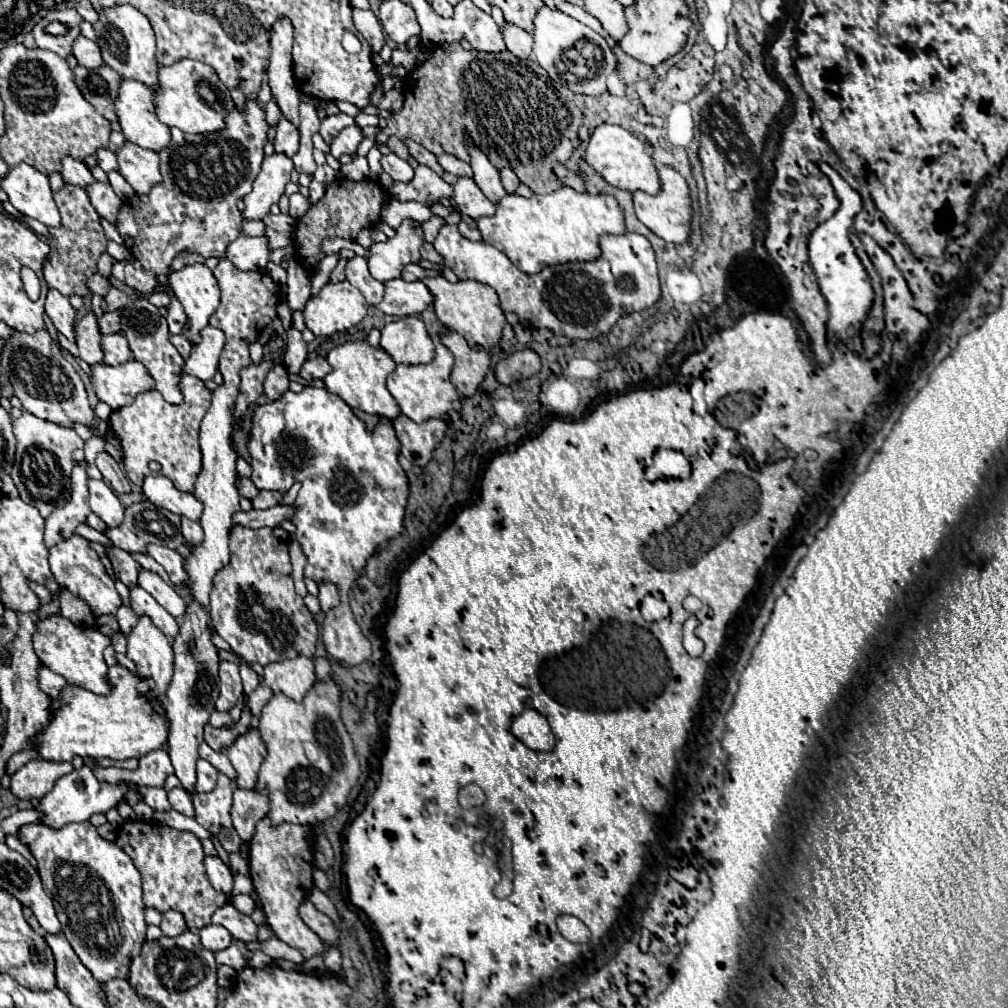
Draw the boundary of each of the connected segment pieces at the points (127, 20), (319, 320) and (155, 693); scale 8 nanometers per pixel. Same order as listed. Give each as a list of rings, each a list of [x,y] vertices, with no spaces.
[[[133,5],[101,7],[97,9],[99,19],[93,23],[97,33],[95,43],[101,49],[103,61],[115,69],[123,79],[137,79],[151,89],[157,89],[157,61],[155,61],[155,37],[151,23]]]
[[[349,281],[327,283],[303,307],[305,325],[317,337],[329,337],[337,331],[351,329],[361,323],[365,315],[365,299]]]
[[[141,617],[135,629],[129,633],[127,657],[135,661],[135,673],[139,677],[155,683],[145,697],[149,703],[153,703],[153,713],[161,715],[165,687],[169,687],[169,679],[173,677],[173,649],[167,637],[151,625],[149,617]]]

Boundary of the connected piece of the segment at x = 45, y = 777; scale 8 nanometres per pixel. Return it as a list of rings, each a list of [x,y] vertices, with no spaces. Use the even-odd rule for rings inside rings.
[[[33,759],[11,775],[11,793],[17,799],[31,799],[47,795],[61,775],[73,771],[71,763],[55,763]]]

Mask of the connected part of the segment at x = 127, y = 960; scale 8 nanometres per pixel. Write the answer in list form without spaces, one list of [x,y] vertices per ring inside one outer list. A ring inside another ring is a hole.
[[[67,823],[65,827],[53,831],[45,825],[23,825],[17,831],[17,839],[31,851],[39,865],[39,877],[43,881],[45,891],[55,901],[57,917],[63,925],[63,933],[71,943],[73,951],[81,959],[81,963],[93,973],[99,983],[107,983],[115,977],[129,977],[131,961],[139,955],[141,945],[145,941],[145,905],[141,901],[141,875],[135,869],[133,861],[125,851],[121,851],[115,843],[97,835],[95,827],[85,823]]]

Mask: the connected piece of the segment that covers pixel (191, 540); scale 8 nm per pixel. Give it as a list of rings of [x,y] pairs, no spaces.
[[[181,517],[181,533],[183,533],[187,545],[197,545],[197,543],[201,543],[201,539],[203,539],[203,529],[201,529],[201,525],[199,525],[197,521],[185,519],[185,517]]]

